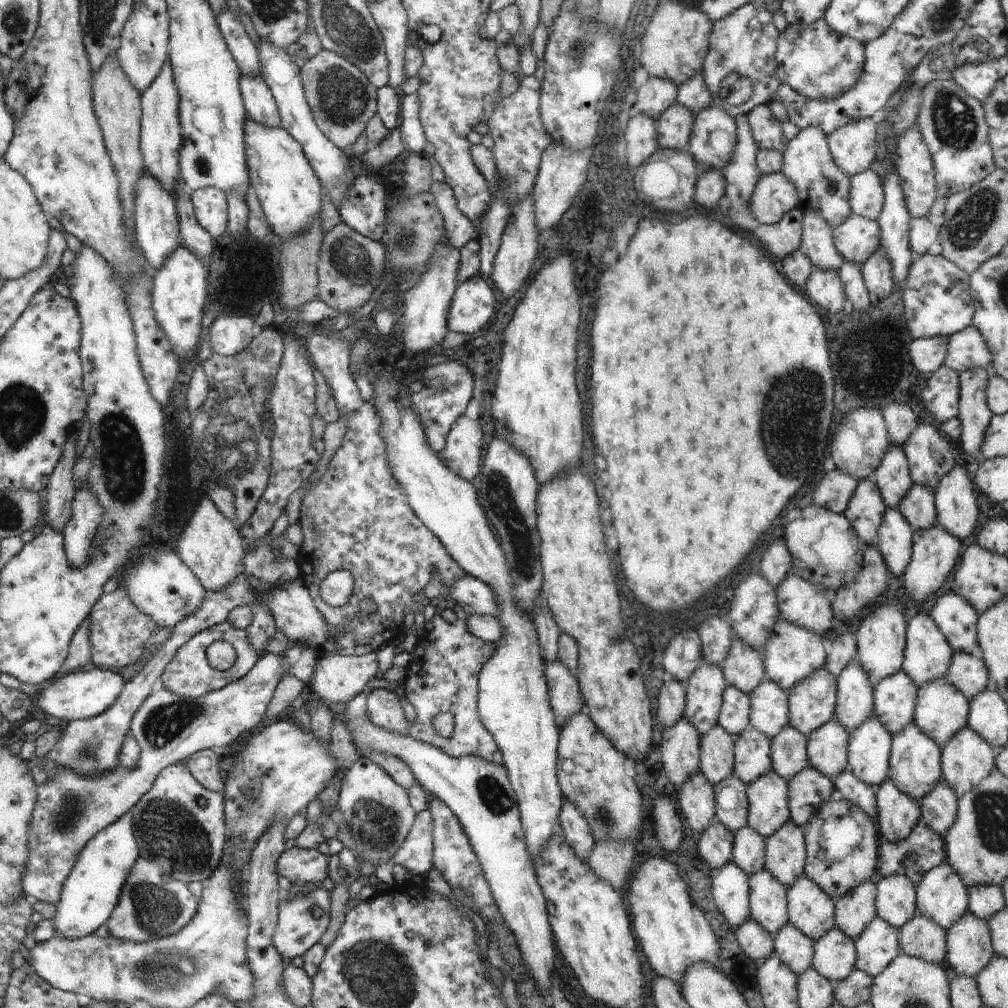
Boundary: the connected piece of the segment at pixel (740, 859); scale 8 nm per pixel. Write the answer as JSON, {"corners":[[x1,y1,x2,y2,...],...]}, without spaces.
{"corners":[[741,828,734,834,733,855,731,862,742,869,749,878,764,869,765,840,753,828]]}

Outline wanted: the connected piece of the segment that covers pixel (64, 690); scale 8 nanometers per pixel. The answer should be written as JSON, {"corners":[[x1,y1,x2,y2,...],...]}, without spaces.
{"corners":[[96,667,87,672,59,675,39,690,38,698,33,701,39,706,36,714,52,722,62,724,73,720,97,717,114,704,124,685,124,679,118,673,107,668,101,670]]}

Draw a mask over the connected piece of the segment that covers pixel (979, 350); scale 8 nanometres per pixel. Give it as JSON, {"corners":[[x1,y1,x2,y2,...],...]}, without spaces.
{"corners":[[970,326,949,336,943,364,957,373,969,368,986,371,992,364,992,353,978,329]]}

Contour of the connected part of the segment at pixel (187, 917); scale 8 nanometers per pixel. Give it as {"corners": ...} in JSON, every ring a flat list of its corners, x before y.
{"corners":[[139,856,128,871,118,904,105,924,116,938,143,943,173,935,184,928,196,914,197,901,198,898,190,893,186,884,172,880,166,882,156,863]]}

